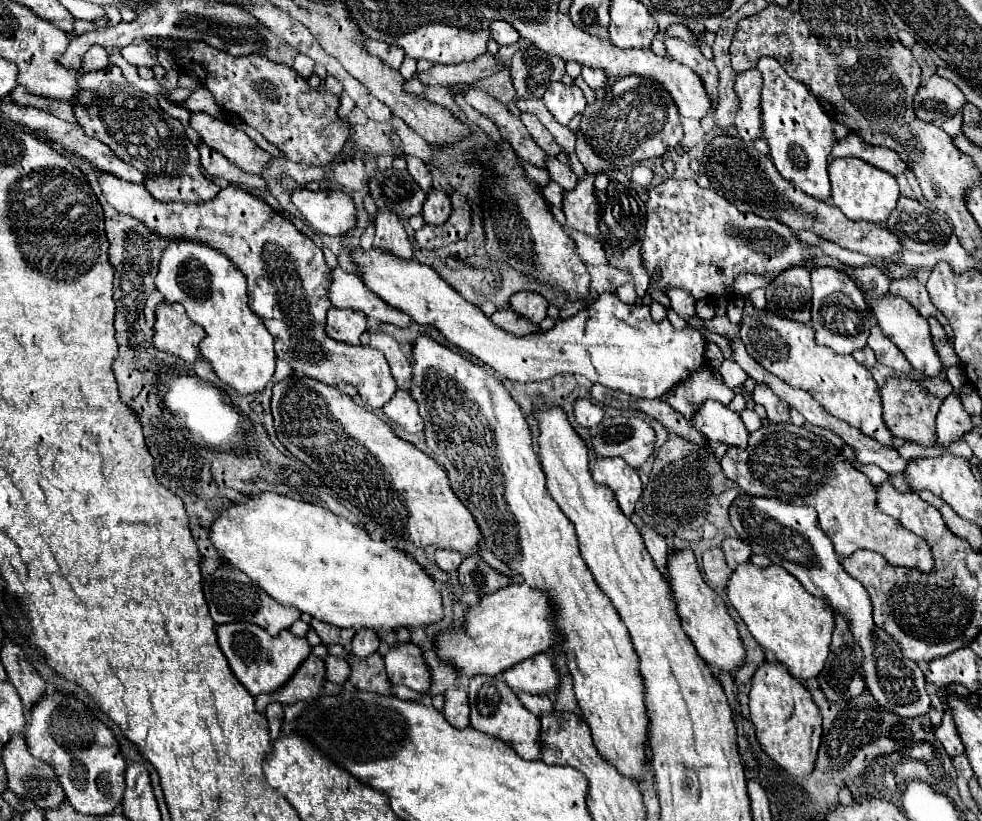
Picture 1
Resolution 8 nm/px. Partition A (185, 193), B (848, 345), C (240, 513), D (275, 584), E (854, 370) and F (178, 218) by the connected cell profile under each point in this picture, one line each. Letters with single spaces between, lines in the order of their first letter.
A
B
C D
E
F

